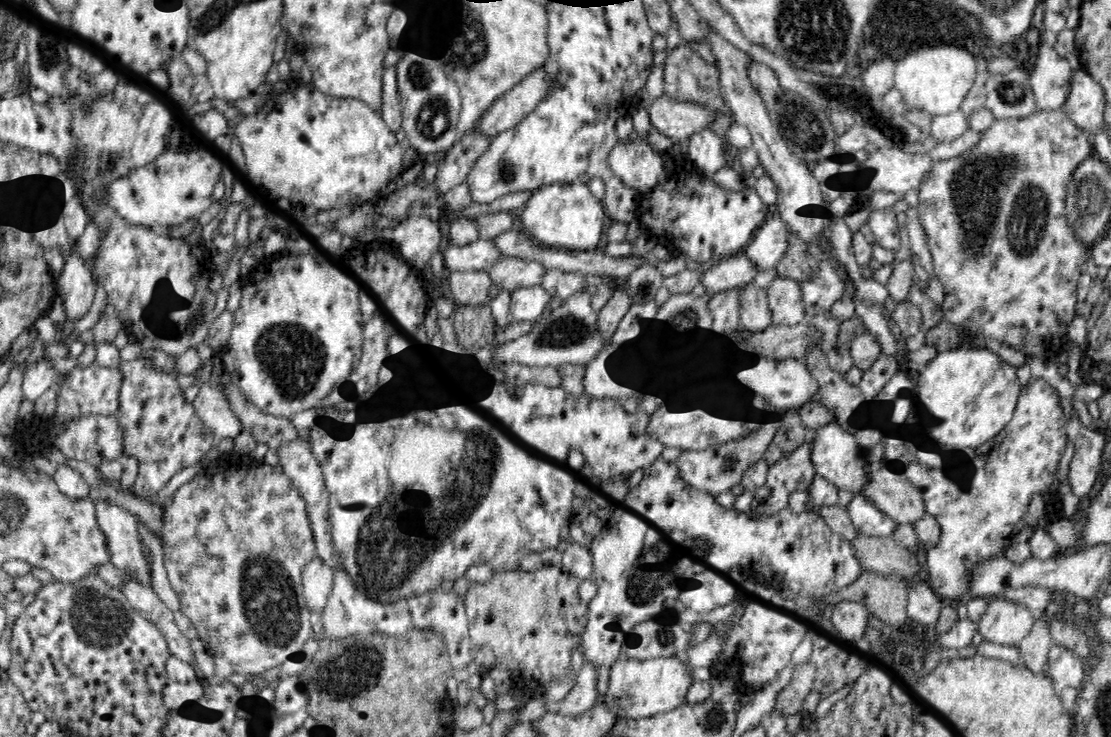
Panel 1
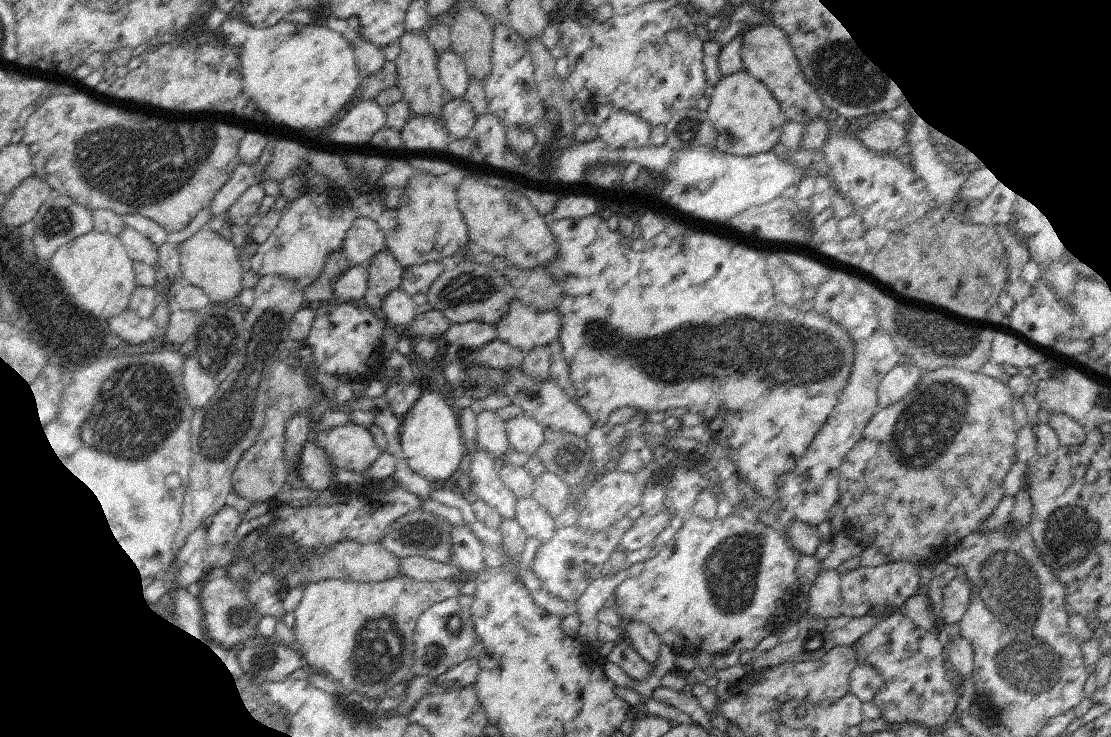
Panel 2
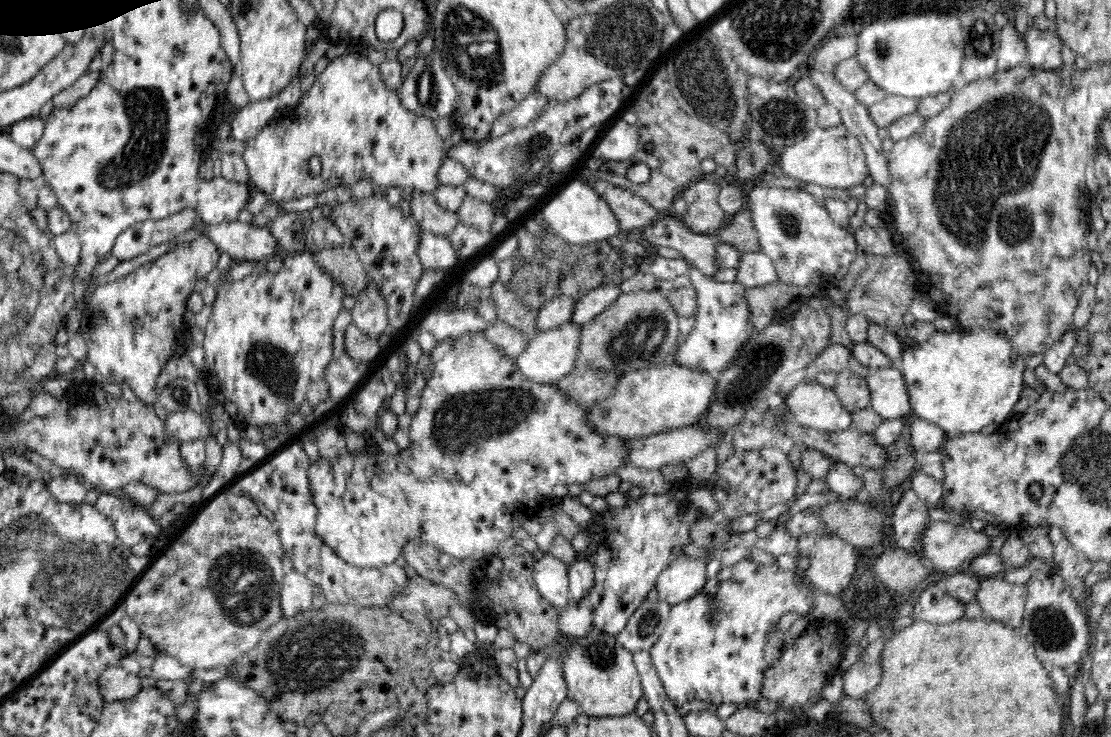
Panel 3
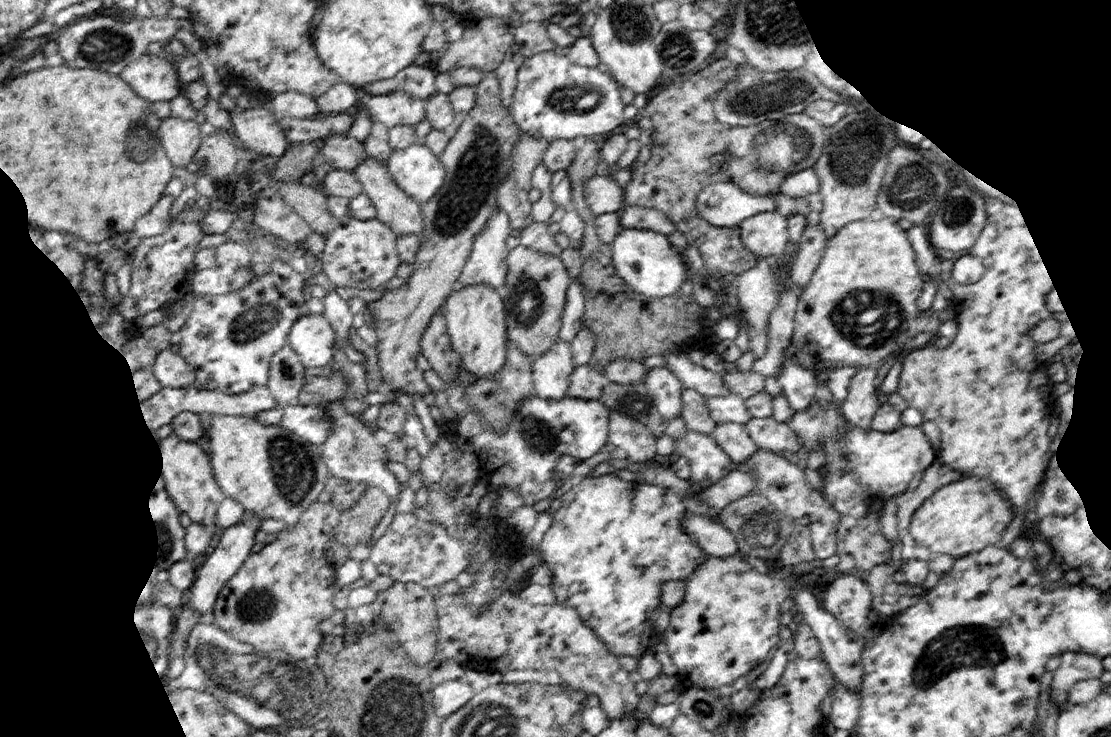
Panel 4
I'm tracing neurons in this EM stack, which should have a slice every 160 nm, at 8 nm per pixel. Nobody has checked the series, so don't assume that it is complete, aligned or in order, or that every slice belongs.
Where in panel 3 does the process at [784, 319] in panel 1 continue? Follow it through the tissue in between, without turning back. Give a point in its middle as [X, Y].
[757, 269]

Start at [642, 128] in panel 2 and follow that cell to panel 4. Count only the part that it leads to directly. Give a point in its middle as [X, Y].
[311, 339]

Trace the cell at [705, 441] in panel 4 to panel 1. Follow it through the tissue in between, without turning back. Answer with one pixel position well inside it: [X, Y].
[467, 288]

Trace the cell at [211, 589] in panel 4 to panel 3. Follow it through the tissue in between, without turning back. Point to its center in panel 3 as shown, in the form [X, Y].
[540, 704]

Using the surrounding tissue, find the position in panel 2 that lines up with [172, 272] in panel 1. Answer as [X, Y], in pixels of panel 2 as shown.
[755, 709]

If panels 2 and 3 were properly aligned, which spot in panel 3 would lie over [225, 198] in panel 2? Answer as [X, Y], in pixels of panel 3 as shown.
[895, 209]

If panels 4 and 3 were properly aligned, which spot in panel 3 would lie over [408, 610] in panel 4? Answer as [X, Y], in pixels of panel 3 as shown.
[393, 591]

